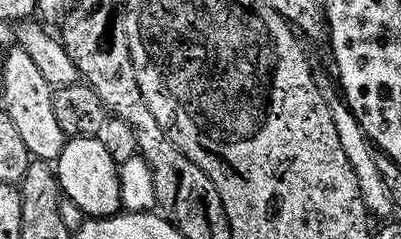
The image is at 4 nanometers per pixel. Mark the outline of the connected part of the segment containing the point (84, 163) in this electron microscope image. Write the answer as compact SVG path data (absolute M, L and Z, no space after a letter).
M66 138L62 151L55 160L57 184L61 186L61 194L75 203L82 210L85 217L104 217L118 214L122 210L121 198L119 197L119 177L117 172L119 164L107 153L107 149L101 144L100 138Z

